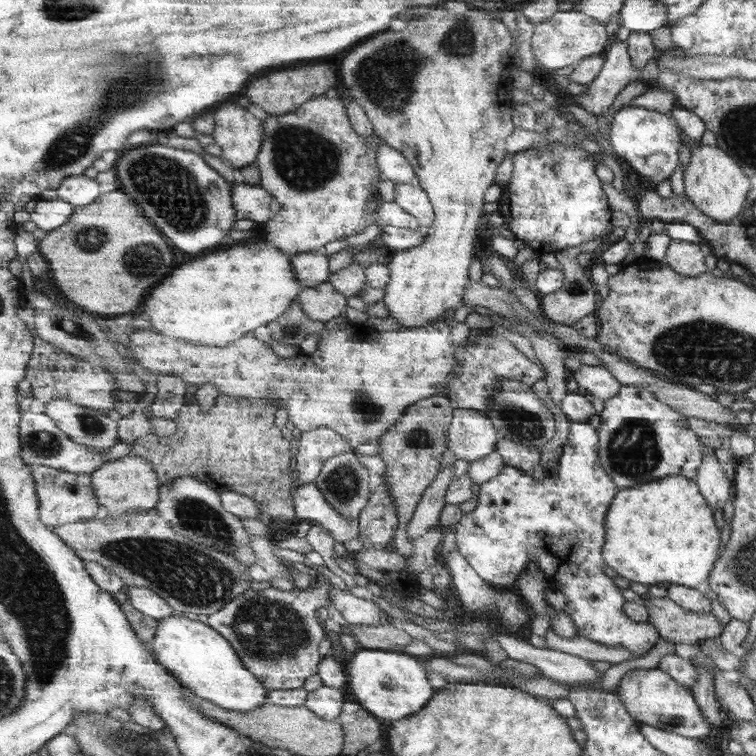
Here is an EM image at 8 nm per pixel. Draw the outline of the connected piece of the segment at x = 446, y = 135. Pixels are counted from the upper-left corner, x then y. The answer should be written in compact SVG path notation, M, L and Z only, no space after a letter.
M435 6L439 10L435 10L435 14L422 16L419 20L411 20L407 23L405 29L401 31L389 30L385 34L379 34L379 38L369 38L367 42L363 42L361 46L357 46L355 50L351 50L347 54L347 58L341 64L341 78L343 84L347 86L349 93L355 97L355 101L365 109L365 113L369 116L373 124L376 134L385 140L388 146L399 150L413 164L415 174L420 178L420 185L428 192L435 211L435 222L427 228L427 238L424 243L407 250L391 253L387 260L387 265L390 268L390 281L384 288L383 302L389 311L389 316L395 318L406 329L414 329L424 326L429 326L429 322L433 320L441 320L441 316L447 310L455 310L464 305L465 289L470 283L470 268L475 258L475 244L477 244L477 230L479 230L479 222L483 216L483 206L485 206L485 194L487 190L495 183L497 178L497 170L499 164L505 160L505 148L509 136L513 135L515 125L511 112L515 108L513 100L509 94L509 86L511 85L512 70L515 67L513 63L513 55L509 53L511 50L511 32L509 28L501 22L501 13L487 12L480 8L471 8L468 10L464 18L457 18L455 14L443 12L445 6Z

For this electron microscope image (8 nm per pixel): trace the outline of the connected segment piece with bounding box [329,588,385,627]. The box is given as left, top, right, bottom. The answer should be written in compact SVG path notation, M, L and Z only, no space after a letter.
M330 589L330 602L342 614L349 627L359 624L380 624L385 612L376 602L363 600L349 591Z

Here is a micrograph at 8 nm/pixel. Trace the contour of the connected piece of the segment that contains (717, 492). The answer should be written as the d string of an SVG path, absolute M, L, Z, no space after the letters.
M714 449L711 453L705 453L704 463L701 465L696 481L700 491L704 493L705 498L708 500L708 505L719 516L721 508L731 498L731 486L734 483L725 476L725 470L719 464Z

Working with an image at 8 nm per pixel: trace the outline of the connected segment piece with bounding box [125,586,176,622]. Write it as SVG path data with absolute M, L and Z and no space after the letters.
M128 587L125 591L129 603L146 616L155 618L158 622L163 618L176 615L175 609L165 601L157 592L143 587Z

